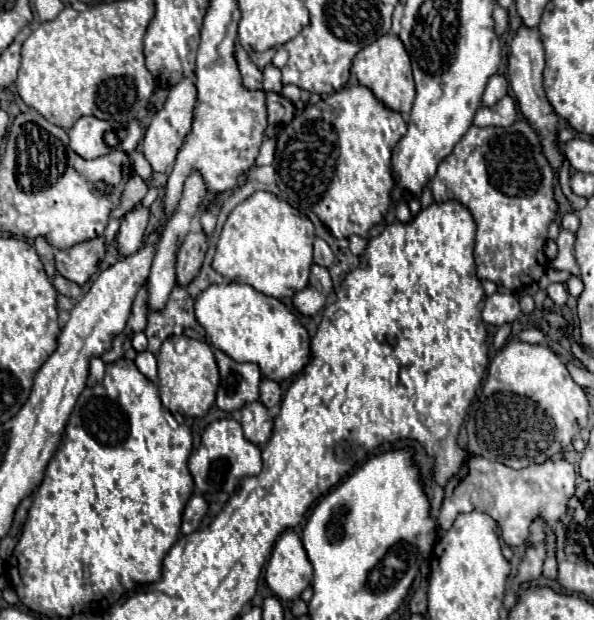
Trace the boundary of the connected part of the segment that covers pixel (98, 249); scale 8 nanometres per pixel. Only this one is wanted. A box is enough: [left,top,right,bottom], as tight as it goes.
[54,238,106,286]

